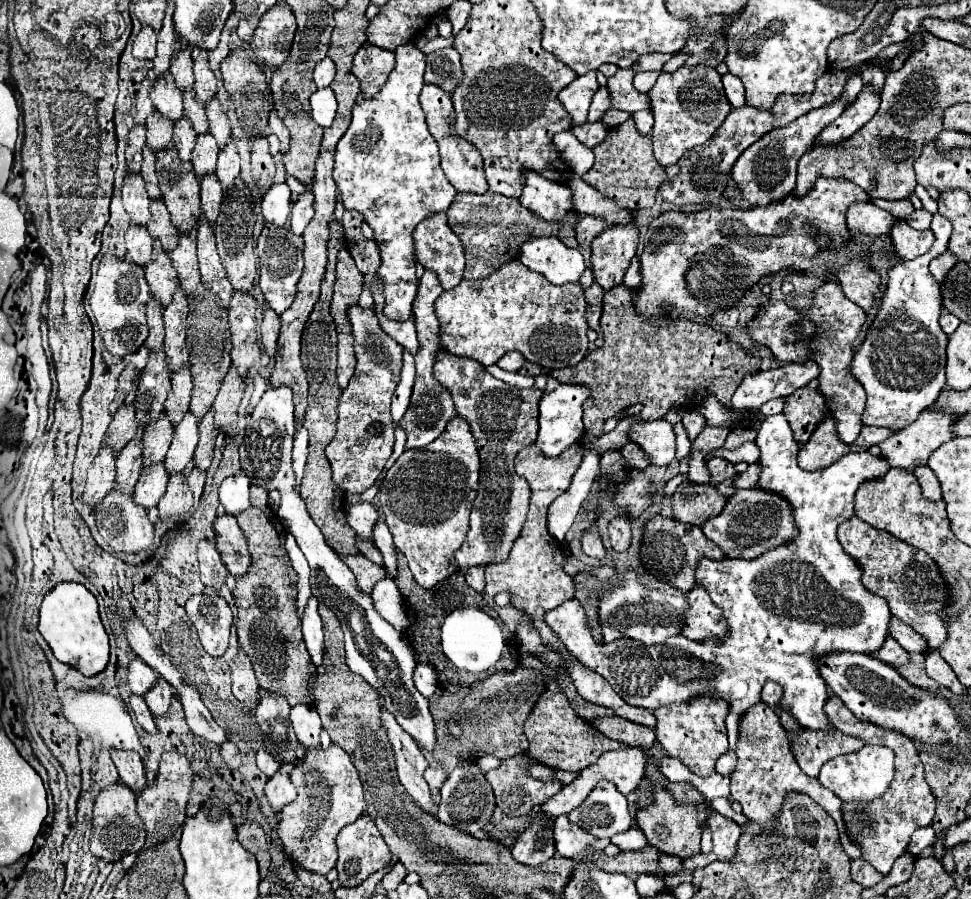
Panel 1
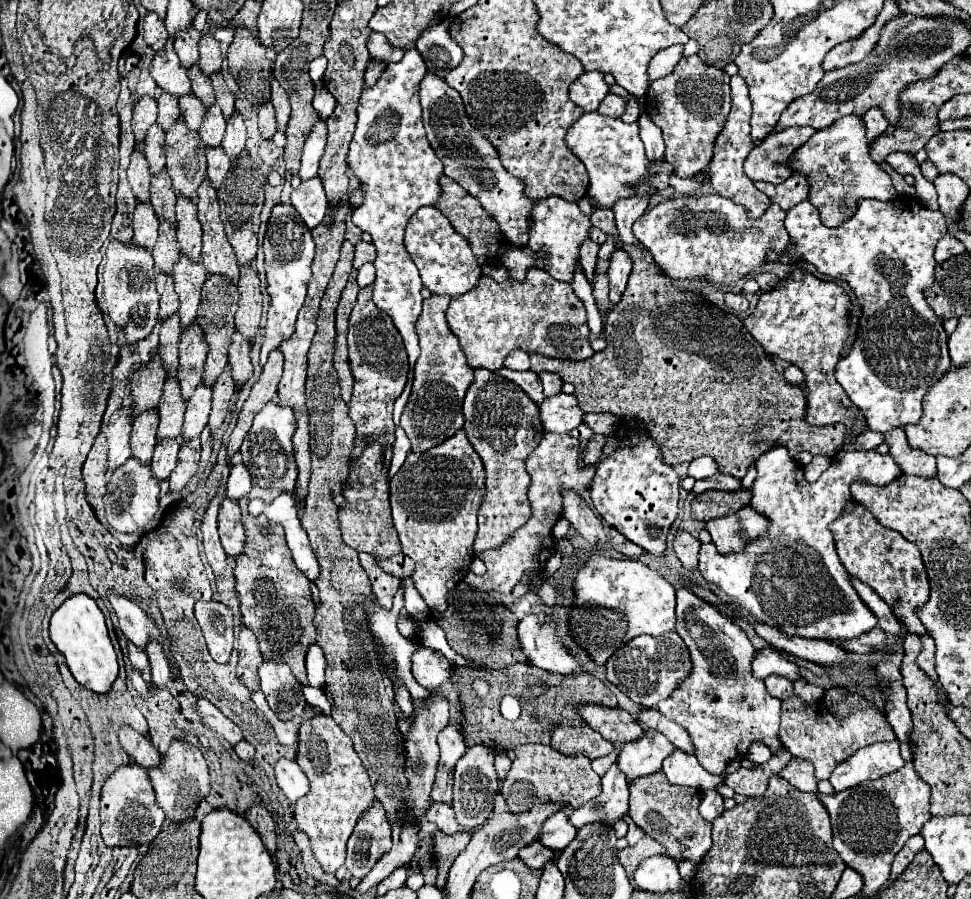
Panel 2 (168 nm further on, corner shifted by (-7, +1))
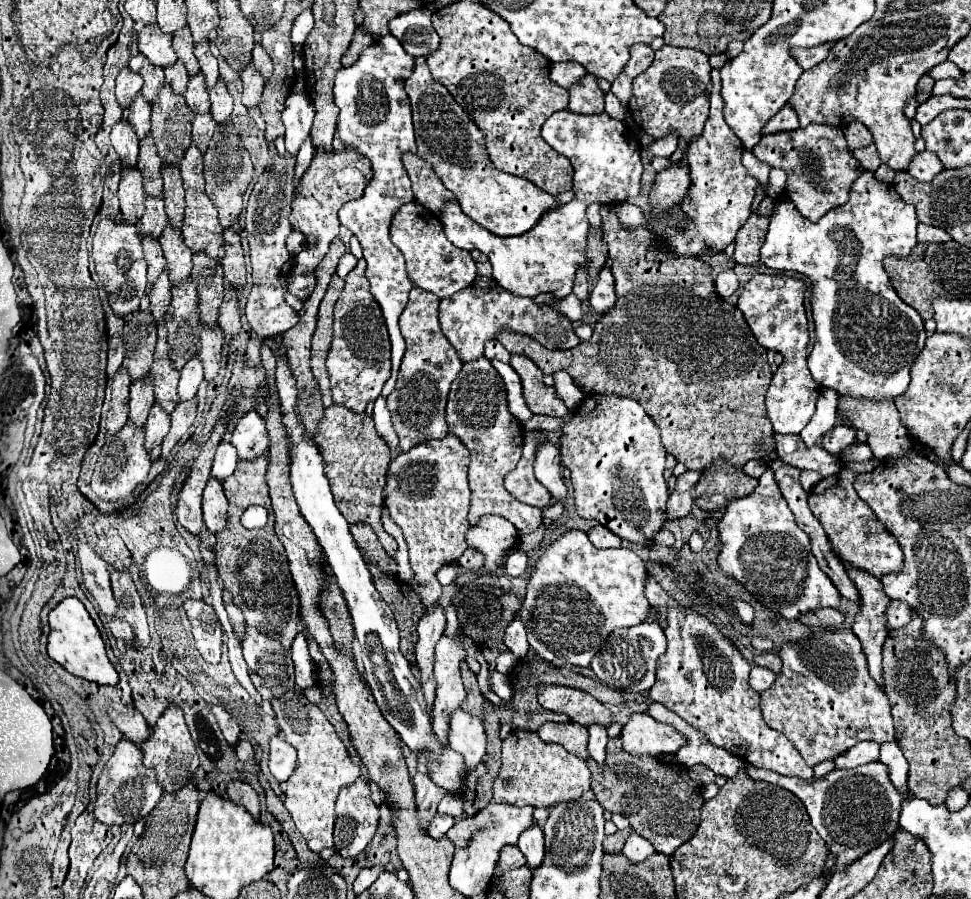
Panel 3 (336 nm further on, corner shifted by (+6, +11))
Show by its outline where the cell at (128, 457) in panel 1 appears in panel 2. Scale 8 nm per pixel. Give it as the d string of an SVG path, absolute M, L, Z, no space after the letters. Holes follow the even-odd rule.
M147 410L139 414L133 422L131 450L133 450L133 456L139 458L141 462L151 462L153 448L157 444L157 426L159 426L157 410Z

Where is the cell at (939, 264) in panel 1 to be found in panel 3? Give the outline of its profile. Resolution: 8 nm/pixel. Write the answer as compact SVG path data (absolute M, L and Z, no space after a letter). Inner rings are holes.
M918 224L918 242L948 242L950 234L942 228Z

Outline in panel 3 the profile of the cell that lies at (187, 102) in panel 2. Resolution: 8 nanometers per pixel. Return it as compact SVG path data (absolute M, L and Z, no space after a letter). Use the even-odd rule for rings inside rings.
M176 62L176 64L168 66L168 68L164 68L164 74L166 74L166 84L170 84L176 94L186 92L186 84L188 84L190 76L188 76L186 68L182 66L182 62Z

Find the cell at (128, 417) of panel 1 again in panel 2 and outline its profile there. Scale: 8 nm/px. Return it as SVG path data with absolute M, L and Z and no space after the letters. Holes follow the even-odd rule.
M159 350L151 352L151 360L141 366L131 380L131 396L135 398L135 416L143 410L153 410L159 404L167 372L163 368Z

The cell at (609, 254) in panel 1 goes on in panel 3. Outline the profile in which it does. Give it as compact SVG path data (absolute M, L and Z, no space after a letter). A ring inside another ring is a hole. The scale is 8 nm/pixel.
M604 266L600 276L598 276L598 282L596 282L596 286L594 286L592 294L590 294L590 306L598 314L602 314L608 308L612 308L614 302L616 302L614 278L612 278L612 272L610 272L610 266Z

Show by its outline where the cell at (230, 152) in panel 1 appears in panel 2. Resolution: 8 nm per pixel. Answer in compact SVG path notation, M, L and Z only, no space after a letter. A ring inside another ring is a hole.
M237 110L227 120L227 132L225 132L221 144L227 150L227 156L231 160L239 158L239 154L245 150L245 124L243 124L243 118Z

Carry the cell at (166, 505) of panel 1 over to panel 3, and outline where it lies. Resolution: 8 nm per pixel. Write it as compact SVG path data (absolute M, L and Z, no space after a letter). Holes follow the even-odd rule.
M196 400L180 402L180 404L174 408L174 412L170 414L170 418L172 418L172 428L170 428L168 436L166 436L164 442L162 442L162 458L164 458L164 460L172 454L174 446L176 446L176 444L180 442L180 438L188 432L188 428L190 428L192 422L194 422L194 416L196 416Z

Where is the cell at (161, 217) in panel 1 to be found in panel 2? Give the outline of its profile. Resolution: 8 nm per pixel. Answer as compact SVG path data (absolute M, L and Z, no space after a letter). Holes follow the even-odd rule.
M165 170L151 176L151 204L159 218L175 224L175 192L171 188L171 178Z

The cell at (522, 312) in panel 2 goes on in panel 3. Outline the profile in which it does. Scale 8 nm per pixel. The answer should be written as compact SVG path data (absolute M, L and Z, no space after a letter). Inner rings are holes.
M494 284L484 294L474 294L474 286L456 292L452 298L440 300L440 326L448 342L456 348L460 360L470 362L484 356L484 342L496 338L498 332L510 330L516 334L526 334L550 350L574 348L580 340L572 330L572 322L556 310L554 304L536 304L534 298L514 296L506 292L500 284Z

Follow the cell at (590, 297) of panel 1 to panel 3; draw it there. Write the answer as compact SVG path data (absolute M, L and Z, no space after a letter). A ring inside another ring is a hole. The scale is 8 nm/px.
M590 228L588 230L588 244L586 244L586 254L588 254L588 276L592 280L596 280L598 272L602 270L602 266L606 264L608 258L608 248L602 240L602 230L600 228Z

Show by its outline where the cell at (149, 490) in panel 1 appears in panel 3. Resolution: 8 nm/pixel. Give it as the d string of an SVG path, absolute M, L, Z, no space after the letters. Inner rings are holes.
M152 406L150 410L150 416L146 420L146 438L144 438L144 448L150 452L152 448L160 446L162 440L166 438L168 430L170 430L170 416L160 408L160 406Z

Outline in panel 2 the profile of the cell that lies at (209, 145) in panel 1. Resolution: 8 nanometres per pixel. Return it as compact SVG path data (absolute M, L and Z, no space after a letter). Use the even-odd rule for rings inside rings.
M217 104L207 108L203 124L199 126L199 134L207 146L219 146L225 134L225 118Z

